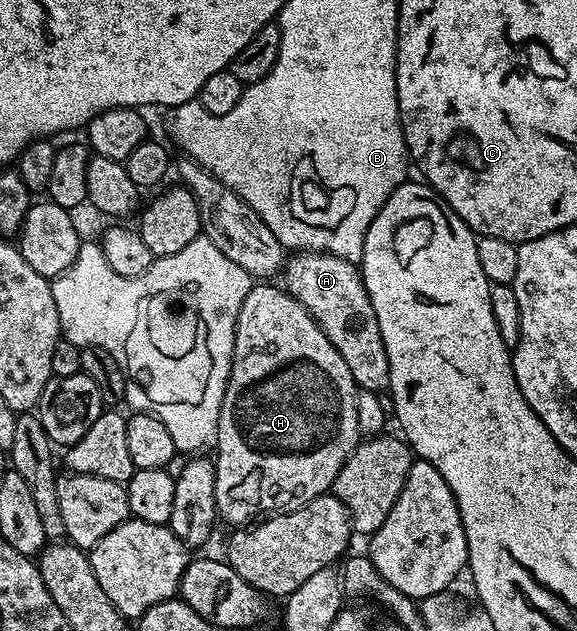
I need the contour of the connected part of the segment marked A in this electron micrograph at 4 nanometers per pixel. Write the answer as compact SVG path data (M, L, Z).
M298 251L286 259L283 269L283 287L293 295L315 318L315 322L331 338L331 346L343 354L343 362L347 362L347 370L351 370L353 380L358 389L363 391L384 393L389 386L389 363L387 350L383 346L383 334L379 330L379 318L375 318L375 306L371 306L371 298L365 289L365 279L361 276L360 267L352 260L344 260L330 252Z

